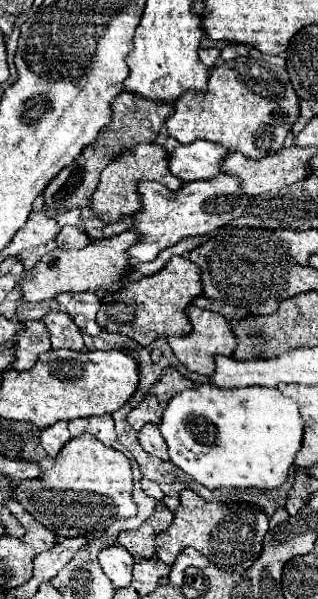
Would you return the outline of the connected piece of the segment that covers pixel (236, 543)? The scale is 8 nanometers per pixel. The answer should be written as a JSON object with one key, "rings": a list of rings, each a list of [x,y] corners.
{"rings":[[[184,489],[180,493],[180,507],[174,511],[172,525],[156,537],[156,555],[160,561],[172,565],[182,547],[194,547],[218,569],[242,573],[258,559],[262,551],[262,539],[268,529],[269,519],[262,509],[256,509],[256,505],[206,503],[192,489]]]}

